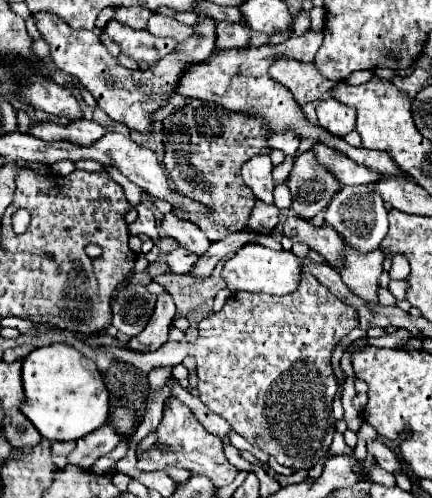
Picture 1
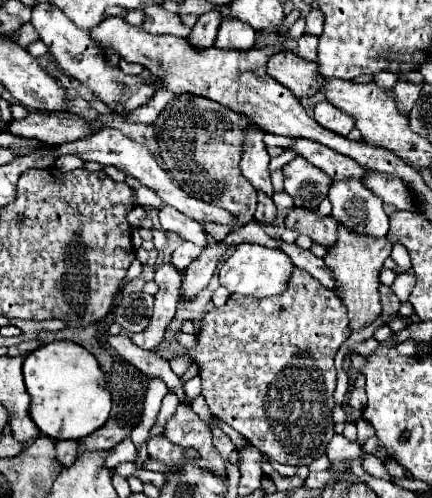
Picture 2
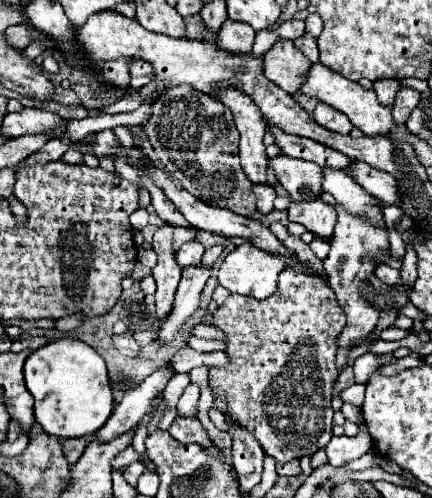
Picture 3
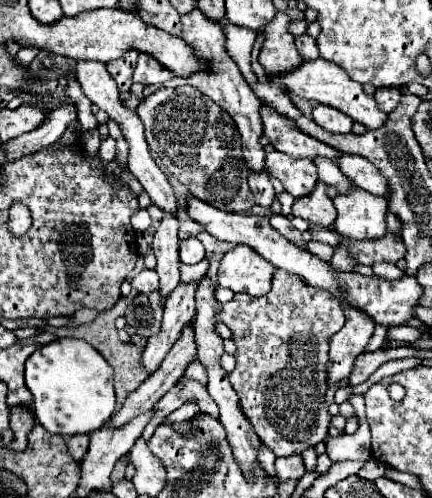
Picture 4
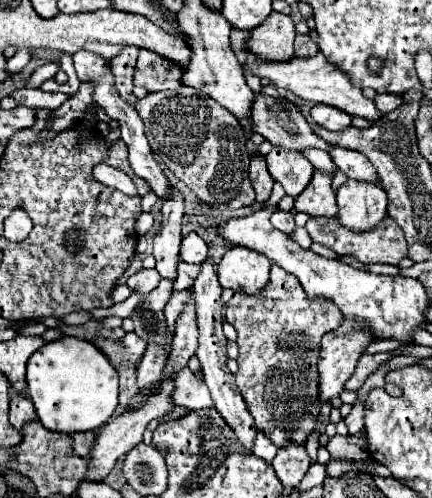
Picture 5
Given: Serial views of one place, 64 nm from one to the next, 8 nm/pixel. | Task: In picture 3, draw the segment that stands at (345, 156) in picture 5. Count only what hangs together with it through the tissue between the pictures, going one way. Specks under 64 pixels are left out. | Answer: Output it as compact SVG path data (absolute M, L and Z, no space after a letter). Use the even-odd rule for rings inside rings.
M352 162L356 164L356 168L352 168L352 172L346 172L348 176L352 176L360 186L364 186L366 192L372 192L372 196L376 196L382 204L402 204L400 192L398 192L398 182L394 176L380 172L368 164L360 164L360 162Z

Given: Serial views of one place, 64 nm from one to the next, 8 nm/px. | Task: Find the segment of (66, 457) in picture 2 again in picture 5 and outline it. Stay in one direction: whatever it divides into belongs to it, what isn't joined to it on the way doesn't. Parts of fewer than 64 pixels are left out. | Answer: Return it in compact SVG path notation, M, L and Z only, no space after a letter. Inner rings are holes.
M80 432L80 434L72 434L72 442L74 442L74 452L80 456L80 458L88 458L90 450L92 450L92 444L94 444L96 436L94 432Z

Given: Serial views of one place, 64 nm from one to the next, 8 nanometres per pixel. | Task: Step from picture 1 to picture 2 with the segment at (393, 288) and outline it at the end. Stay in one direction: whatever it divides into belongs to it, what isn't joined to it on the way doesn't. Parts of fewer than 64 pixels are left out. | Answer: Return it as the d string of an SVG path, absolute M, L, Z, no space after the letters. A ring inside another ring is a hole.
M412 270L406 272L406 274L396 276L396 280L394 280L394 284L392 284L390 288L392 288L392 292L398 296L400 302L406 302L406 300L408 300L408 296L410 296L410 292L412 292L414 280L416 280L416 276L414 276Z

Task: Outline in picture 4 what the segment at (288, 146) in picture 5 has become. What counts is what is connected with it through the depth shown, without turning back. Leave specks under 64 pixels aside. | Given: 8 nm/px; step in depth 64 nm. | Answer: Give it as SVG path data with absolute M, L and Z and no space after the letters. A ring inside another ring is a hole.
M260 108L262 116L264 116L264 134L270 138L270 144L280 150L286 152L292 158L308 158L314 160L318 156L322 158L330 158L330 160L338 160L340 152L330 148L324 142L312 140L312 136L304 136L302 132L296 132L296 128L292 128L292 124L288 124L288 120L284 120L284 116L276 116L276 112L272 112L272 108Z

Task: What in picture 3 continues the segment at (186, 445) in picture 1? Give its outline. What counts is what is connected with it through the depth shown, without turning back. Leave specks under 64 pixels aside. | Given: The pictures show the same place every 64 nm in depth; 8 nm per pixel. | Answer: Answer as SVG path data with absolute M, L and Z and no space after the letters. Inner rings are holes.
M178 416L170 428L168 428L168 434L174 438L174 440L180 440L182 444L198 444L202 448L208 448L212 444L212 440L208 438L208 432L204 430L204 426L200 424L198 418L184 418L184 416Z

